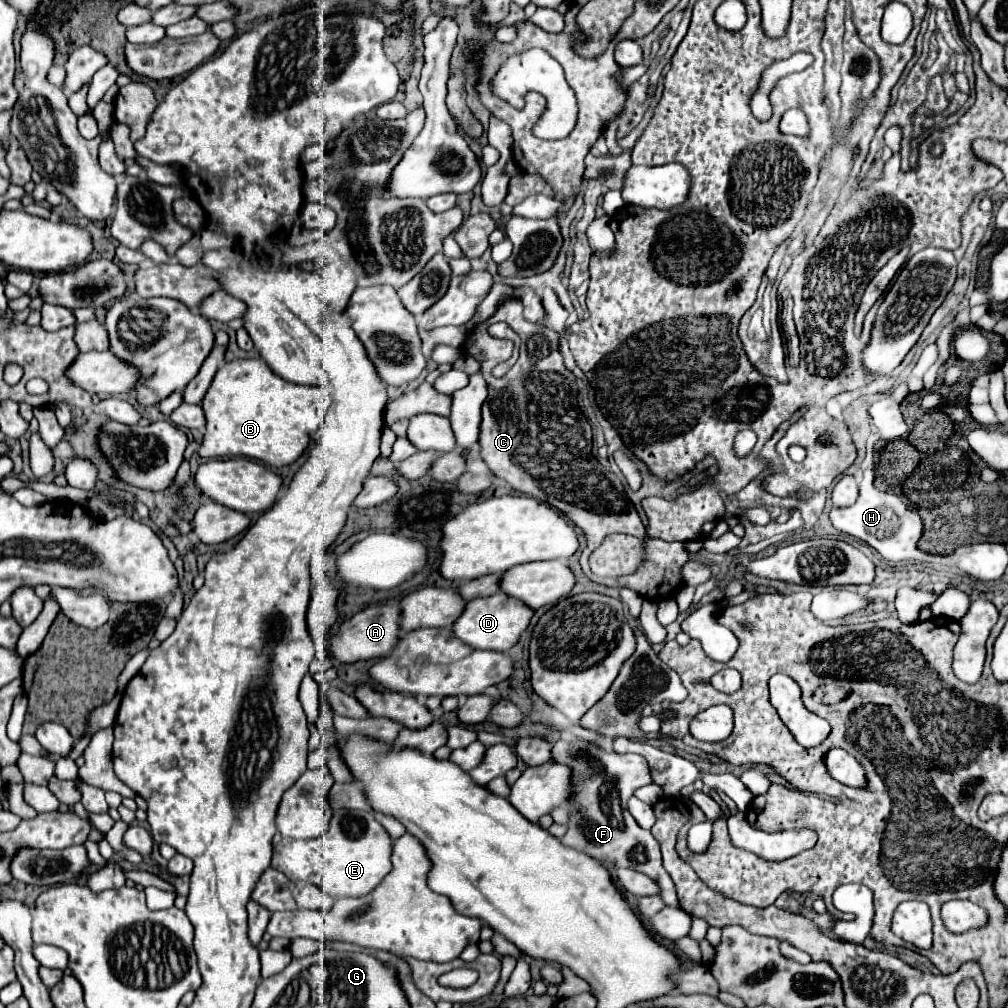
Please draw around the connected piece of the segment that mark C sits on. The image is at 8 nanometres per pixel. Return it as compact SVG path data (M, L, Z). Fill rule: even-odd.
M509 298L509 302L501 304L487 322L481 322L469 334L473 334L473 342L465 348L465 354L479 360L489 388L479 434L481 458L491 472L497 478L503 478L513 490L533 496L539 502L547 502L583 530L587 548L579 562L587 578L593 580L587 558L603 538L611 532L645 536L645 526L641 524L635 506L625 496L619 478L603 468L591 454L591 426L579 410L575 376L563 364L555 332L527 322L521 312L521 300ZM495 322L507 322L521 336L521 356L503 378L491 376L495 364L489 356L487 328Z

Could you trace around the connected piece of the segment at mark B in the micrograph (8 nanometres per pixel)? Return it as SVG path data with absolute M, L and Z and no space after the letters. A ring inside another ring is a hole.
M237 358L217 370L201 406L207 418L201 456L247 456L281 468L293 464L309 446L311 434L319 430L331 406L331 396L323 388L283 380L261 358Z

